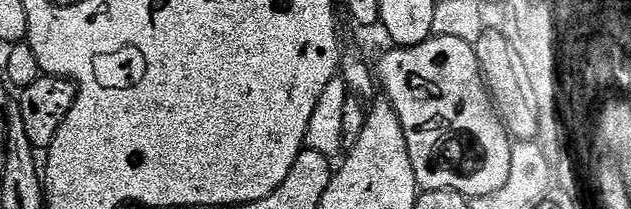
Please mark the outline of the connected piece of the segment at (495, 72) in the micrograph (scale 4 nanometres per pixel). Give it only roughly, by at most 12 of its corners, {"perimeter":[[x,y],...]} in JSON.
{"perimeter":[[501,30],[475,47],[497,114],[514,141],[533,140],[543,108]]}

